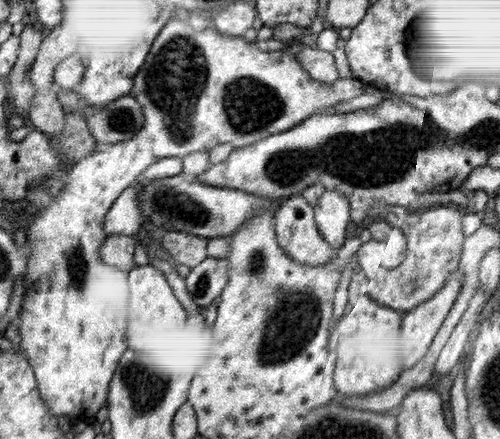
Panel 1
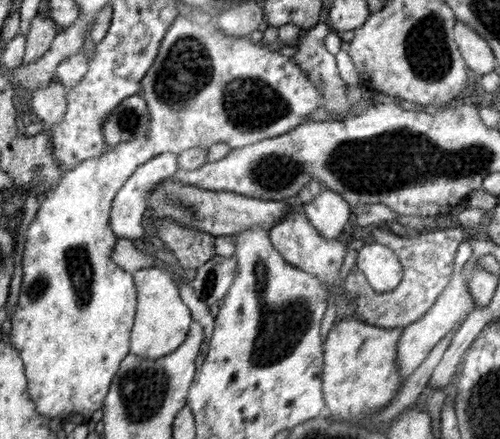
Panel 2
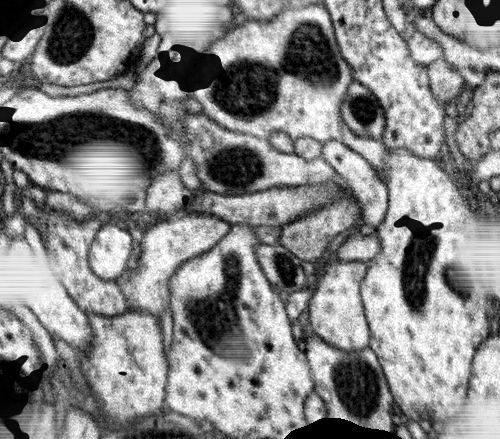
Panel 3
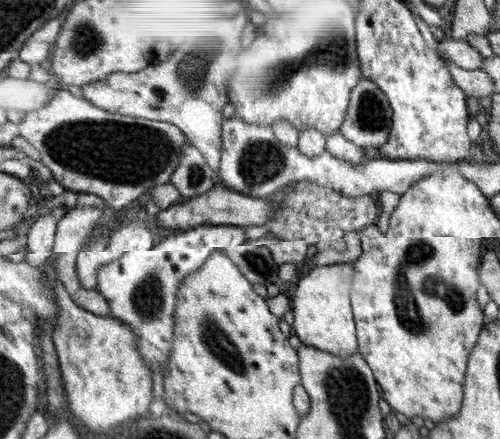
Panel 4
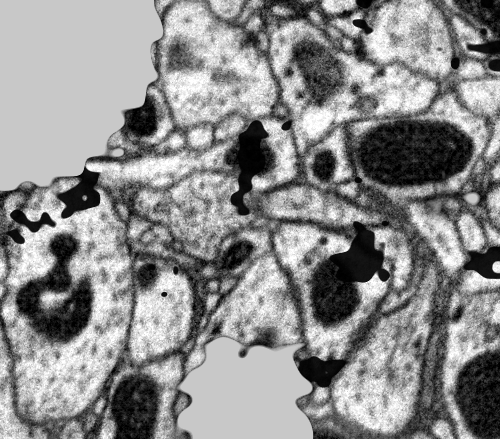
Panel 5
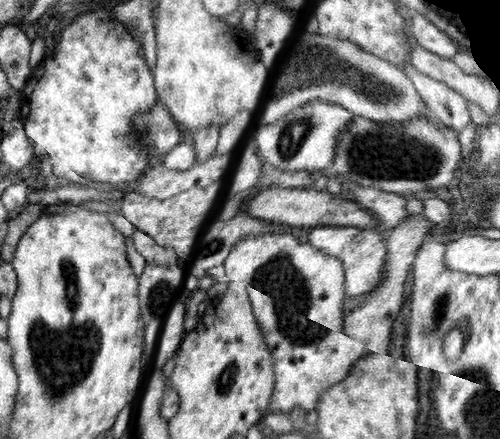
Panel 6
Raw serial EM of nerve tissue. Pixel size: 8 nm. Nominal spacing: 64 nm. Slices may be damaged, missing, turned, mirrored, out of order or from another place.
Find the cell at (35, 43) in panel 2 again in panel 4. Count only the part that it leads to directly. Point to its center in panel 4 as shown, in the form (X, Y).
(471, 16)

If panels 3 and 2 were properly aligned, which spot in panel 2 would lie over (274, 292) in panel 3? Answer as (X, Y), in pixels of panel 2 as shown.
(222, 303)

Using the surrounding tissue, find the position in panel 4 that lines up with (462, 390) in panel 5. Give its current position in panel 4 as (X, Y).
(20, 390)

